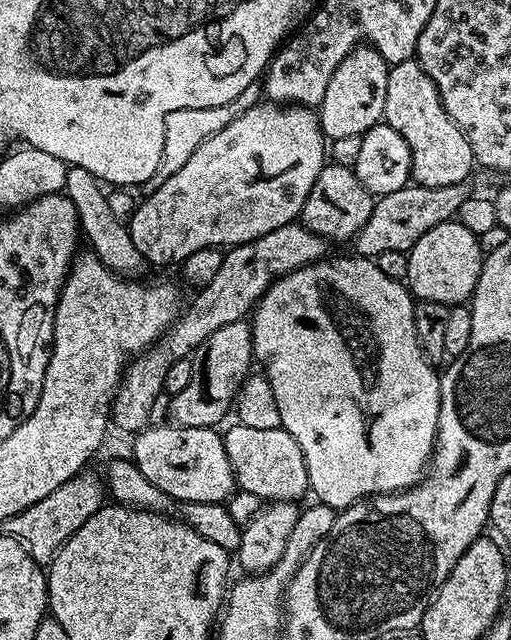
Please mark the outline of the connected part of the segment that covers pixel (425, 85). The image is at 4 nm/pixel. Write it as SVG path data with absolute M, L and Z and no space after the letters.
M415 59L403 61L391 66L386 79L386 107L384 121L402 139L406 139L406 147L410 147L412 160L411 180L417 185L426 187L450 187L471 178L474 170L474 158L470 151L470 143L466 135L446 115L446 107L442 107L442 99L438 95L438 87L426 71Z

